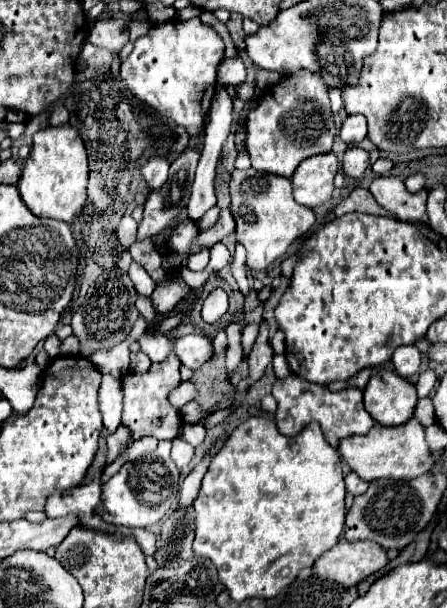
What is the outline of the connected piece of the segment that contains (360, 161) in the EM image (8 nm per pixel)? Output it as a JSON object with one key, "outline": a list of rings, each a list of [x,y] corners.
{"outline":[[[350,147],[342,159],[344,173],[350,177],[362,177],[370,165],[370,155],[360,147]]]}

